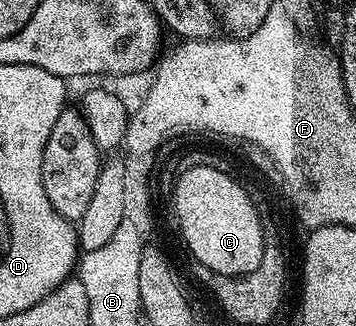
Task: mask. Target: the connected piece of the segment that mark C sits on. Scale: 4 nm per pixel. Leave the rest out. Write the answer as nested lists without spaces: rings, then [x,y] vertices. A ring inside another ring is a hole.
[[[197,165],[175,181],[175,216],[192,258],[217,276],[244,276],[257,270],[263,254],[261,218],[239,180],[230,172]]]

